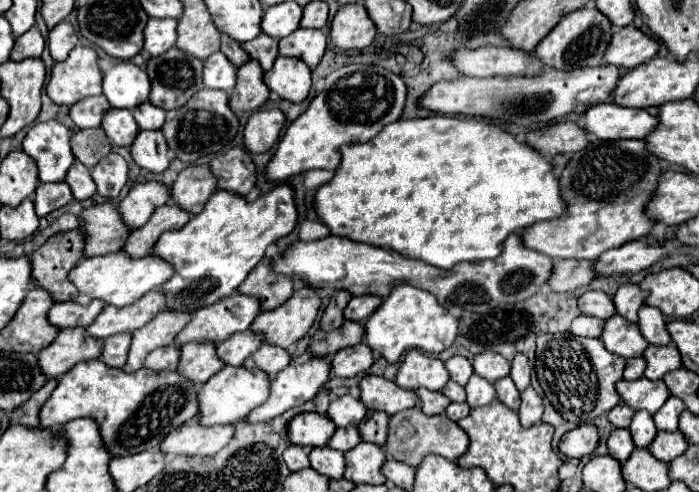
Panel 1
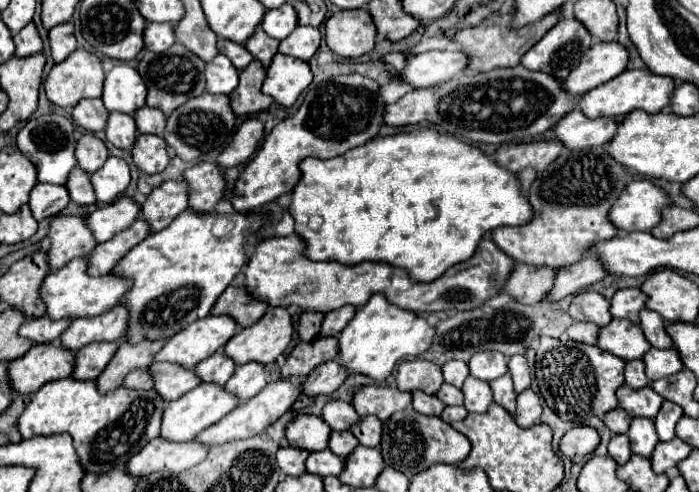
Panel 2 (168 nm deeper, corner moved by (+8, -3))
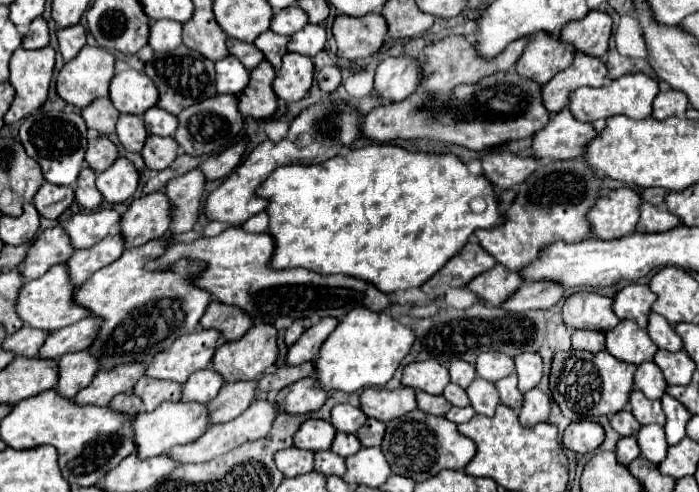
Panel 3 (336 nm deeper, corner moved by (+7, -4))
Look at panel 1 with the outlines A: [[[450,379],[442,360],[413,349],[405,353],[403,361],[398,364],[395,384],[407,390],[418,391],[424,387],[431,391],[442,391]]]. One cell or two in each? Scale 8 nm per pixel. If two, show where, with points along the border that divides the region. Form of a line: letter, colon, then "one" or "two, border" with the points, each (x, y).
A: one

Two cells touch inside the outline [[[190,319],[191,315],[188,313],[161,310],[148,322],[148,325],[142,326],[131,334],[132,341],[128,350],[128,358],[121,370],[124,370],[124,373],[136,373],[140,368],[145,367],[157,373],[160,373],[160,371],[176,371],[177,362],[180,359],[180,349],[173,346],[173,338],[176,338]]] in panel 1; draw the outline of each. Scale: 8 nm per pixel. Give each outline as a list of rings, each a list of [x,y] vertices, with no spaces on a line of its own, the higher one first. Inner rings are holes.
[[[163,311],[156,314],[148,325],[135,330],[128,350],[128,358],[121,370],[124,373],[136,373],[144,367],[145,358],[156,349],[173,345],[173,338],[181,332],[191,319],[188,313]]]
[[[168,345],[148,354],[144,361],[144,367],[157,373],[160,373],[160,371],[176,371],[179,359],[180,349],[176,349],[176,346]]]

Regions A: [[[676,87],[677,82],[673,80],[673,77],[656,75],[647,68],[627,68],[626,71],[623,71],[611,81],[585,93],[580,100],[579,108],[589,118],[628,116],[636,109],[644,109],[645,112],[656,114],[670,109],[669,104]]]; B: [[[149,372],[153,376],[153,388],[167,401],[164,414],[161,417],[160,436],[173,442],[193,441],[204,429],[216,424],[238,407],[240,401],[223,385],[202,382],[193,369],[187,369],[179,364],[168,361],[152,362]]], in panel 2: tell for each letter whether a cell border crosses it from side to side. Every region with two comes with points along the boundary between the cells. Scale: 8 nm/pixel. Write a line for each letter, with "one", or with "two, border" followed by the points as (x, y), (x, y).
A: one
B: two, border (202, 382), (188, 392), (167, 402)

